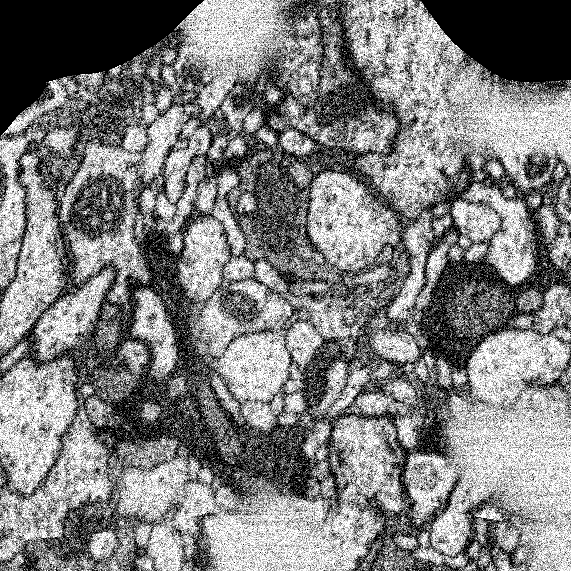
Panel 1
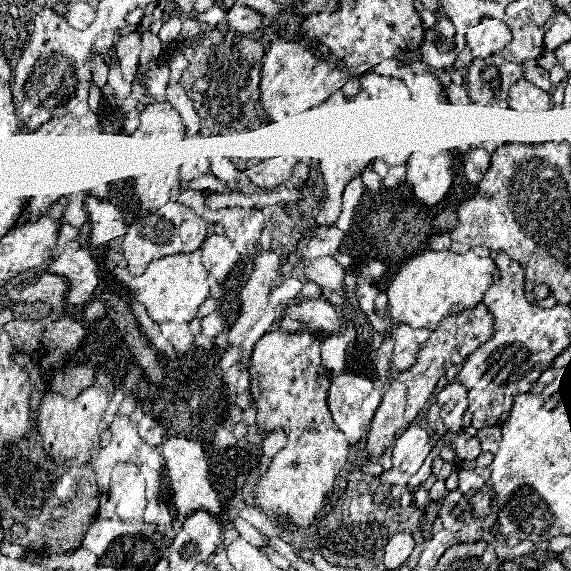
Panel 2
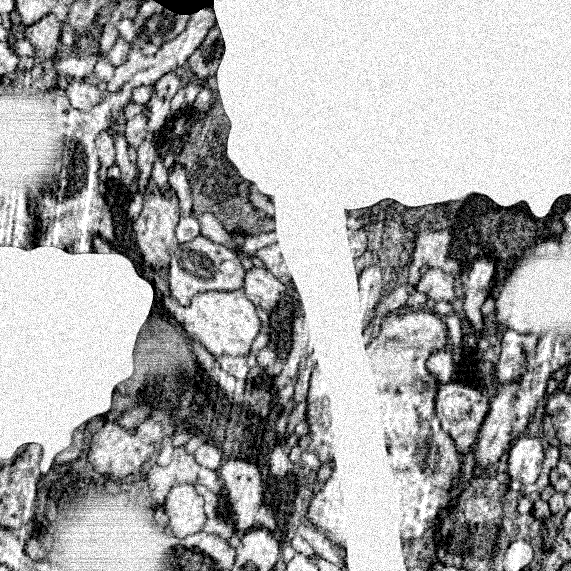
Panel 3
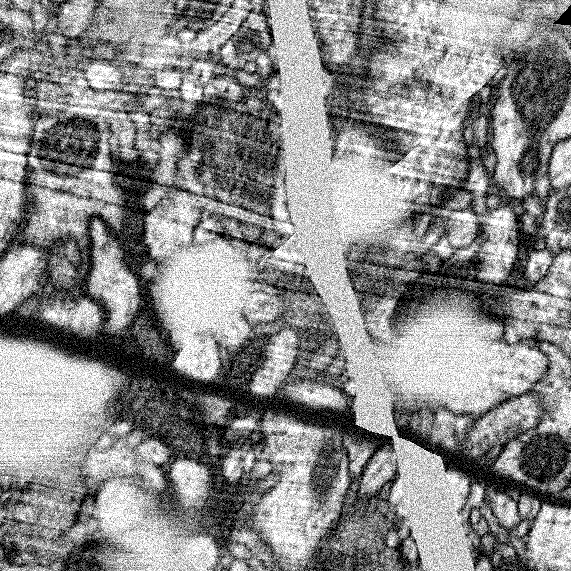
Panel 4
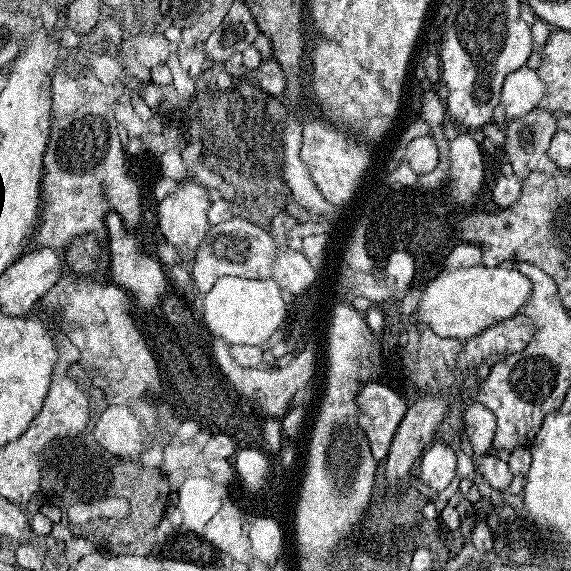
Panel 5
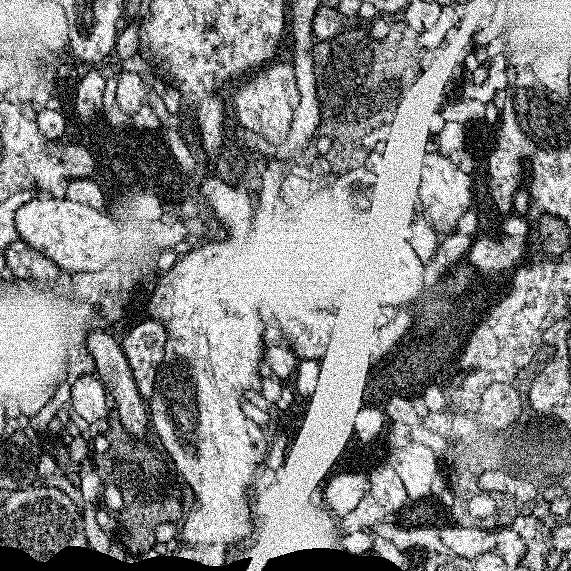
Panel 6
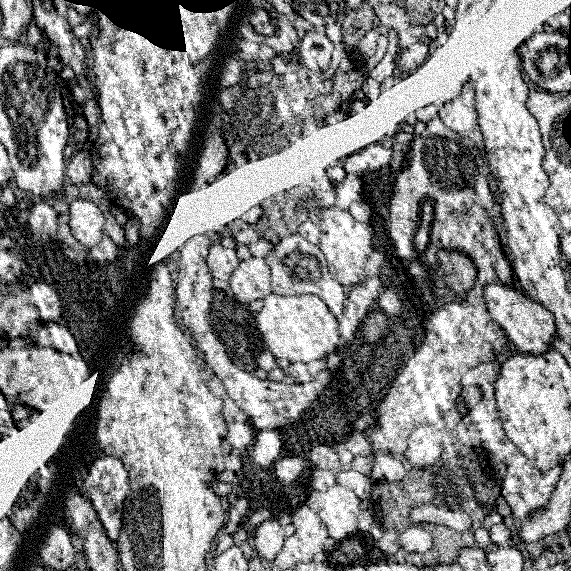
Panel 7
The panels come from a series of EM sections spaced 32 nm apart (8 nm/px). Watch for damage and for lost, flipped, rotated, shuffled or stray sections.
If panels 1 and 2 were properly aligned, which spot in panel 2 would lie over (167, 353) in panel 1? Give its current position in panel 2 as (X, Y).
(86, 282)

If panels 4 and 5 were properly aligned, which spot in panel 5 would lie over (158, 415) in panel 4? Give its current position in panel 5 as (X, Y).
(223, 412)

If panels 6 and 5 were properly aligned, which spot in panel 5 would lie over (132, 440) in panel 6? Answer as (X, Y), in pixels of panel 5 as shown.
(398, 504)

